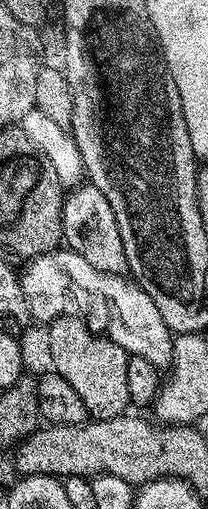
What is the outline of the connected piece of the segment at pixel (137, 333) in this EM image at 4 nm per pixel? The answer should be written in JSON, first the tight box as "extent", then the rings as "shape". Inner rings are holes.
{"extent":[19,247,174,367],"shape":[[[68,247],[36,257],[20,270],[19,276],[32,320],[45,321],[44,323],[56,321],[66,312],[65,289],[82,289],[93,297],[105,300],[105,305],[109,308],[107,336],[110,341],[123,347],[130,357],[142,357],[147,359],[147,363],[158,367],[168,366],[173,361],[174,333],[167,327],[167,323],[163,323],[163,315],[159,315],[159,307],[155,307],[151,295],[147,295],[147,291],[140,289],[128,276],[99,271],[91,267],[91,263],[83,259],[83,255]]]}

